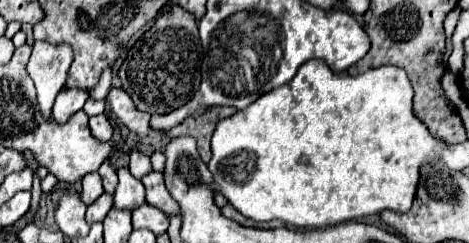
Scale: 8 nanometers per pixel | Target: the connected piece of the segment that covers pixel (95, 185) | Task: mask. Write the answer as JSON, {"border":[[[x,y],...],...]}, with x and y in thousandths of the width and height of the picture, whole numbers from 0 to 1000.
{"border":[[[190,712],[177,728],[177,778],[173,778],[173,819],[181,844],[194,844],[215,794],[220,794],[220,770],[215,770],[215,737],[207,712]]]}

